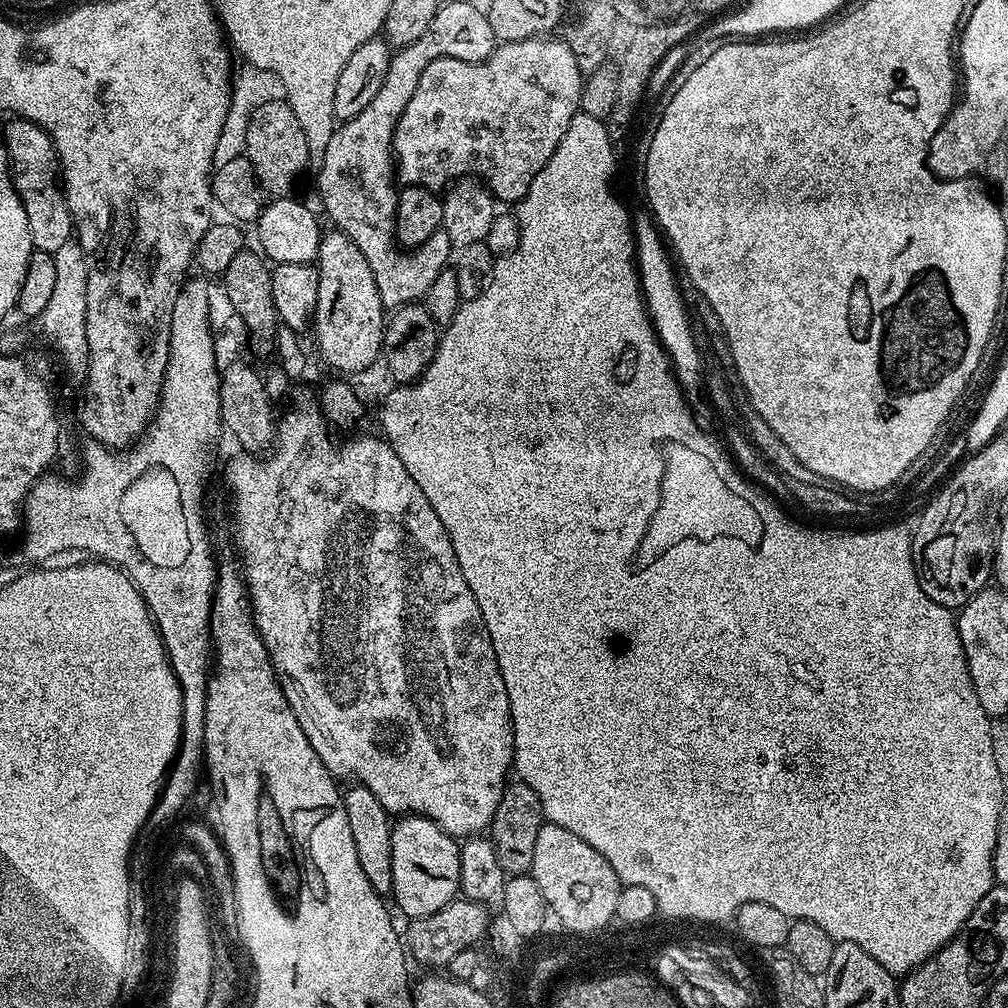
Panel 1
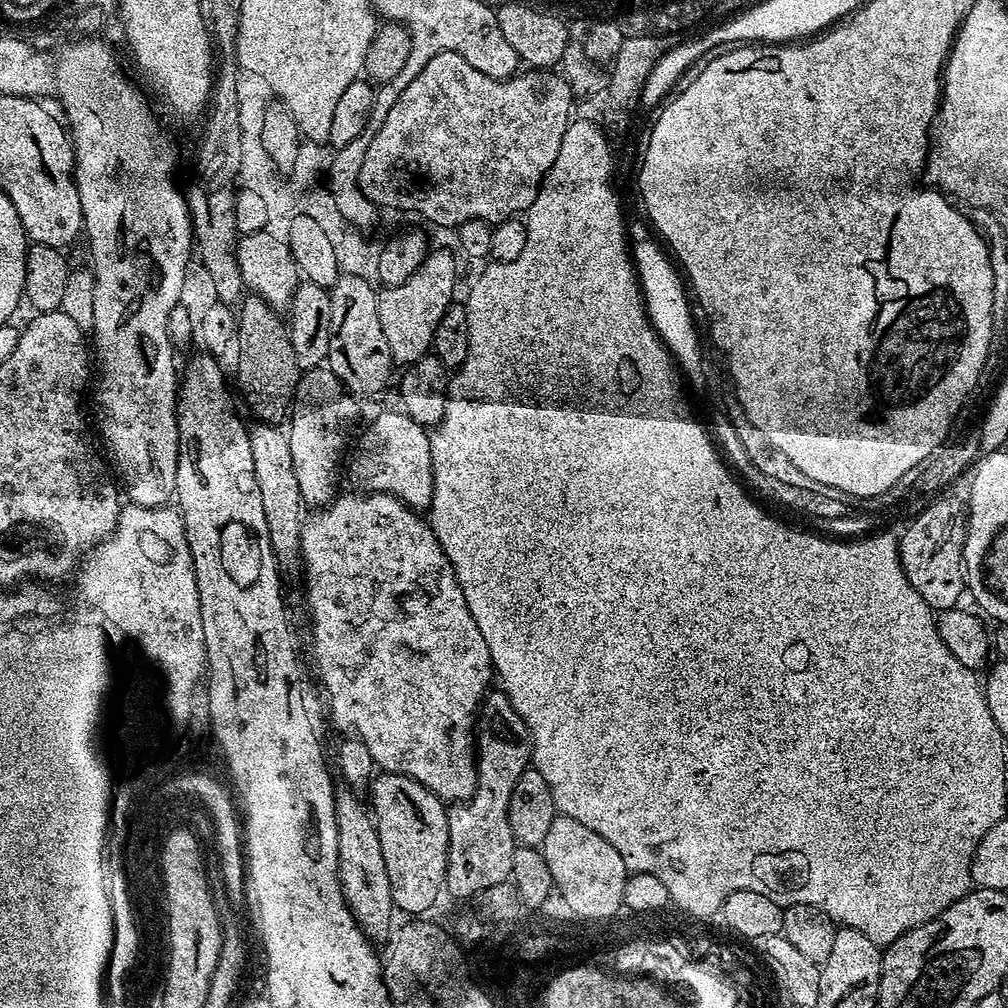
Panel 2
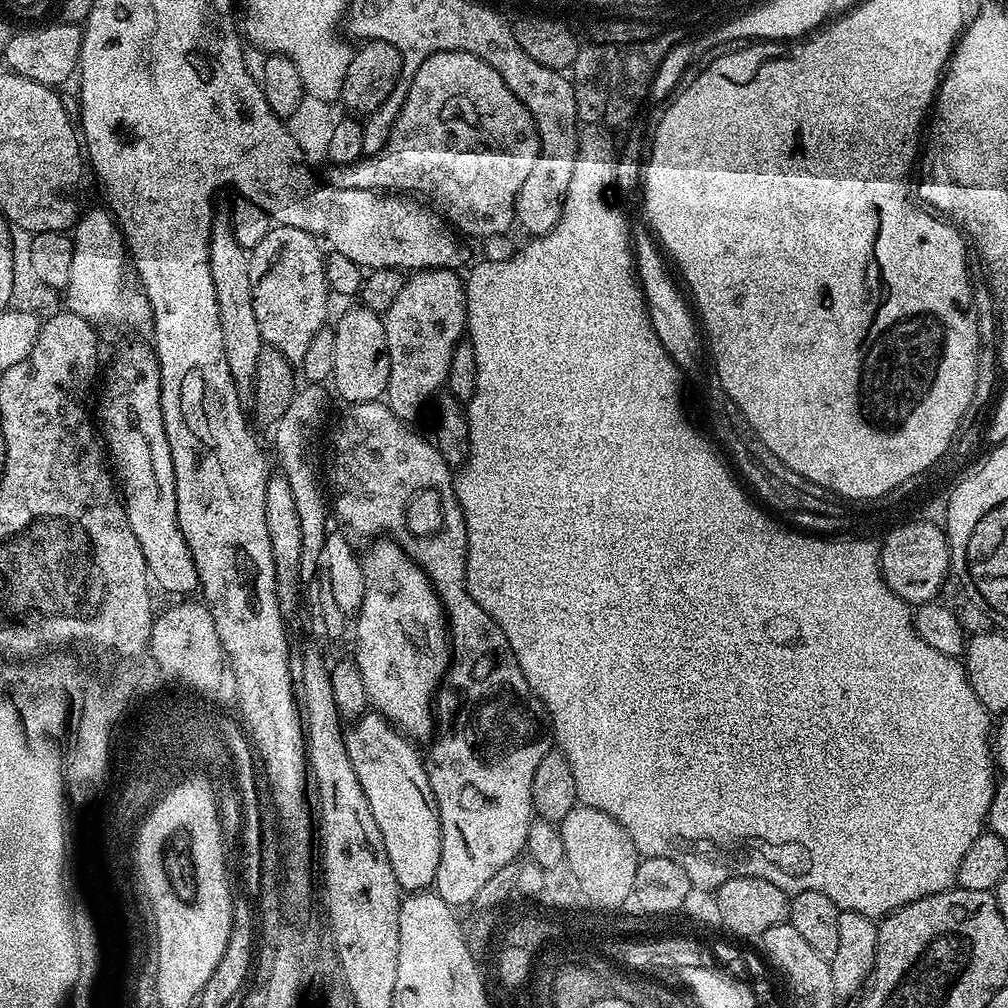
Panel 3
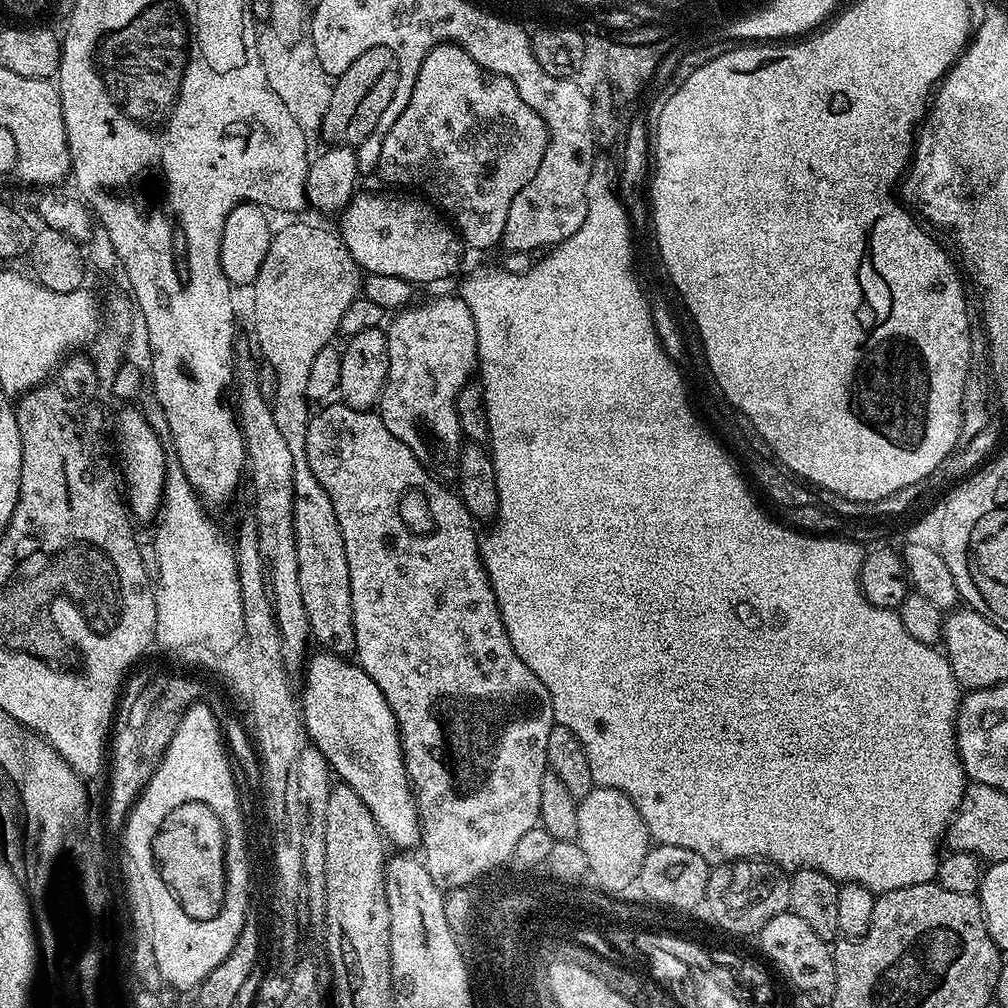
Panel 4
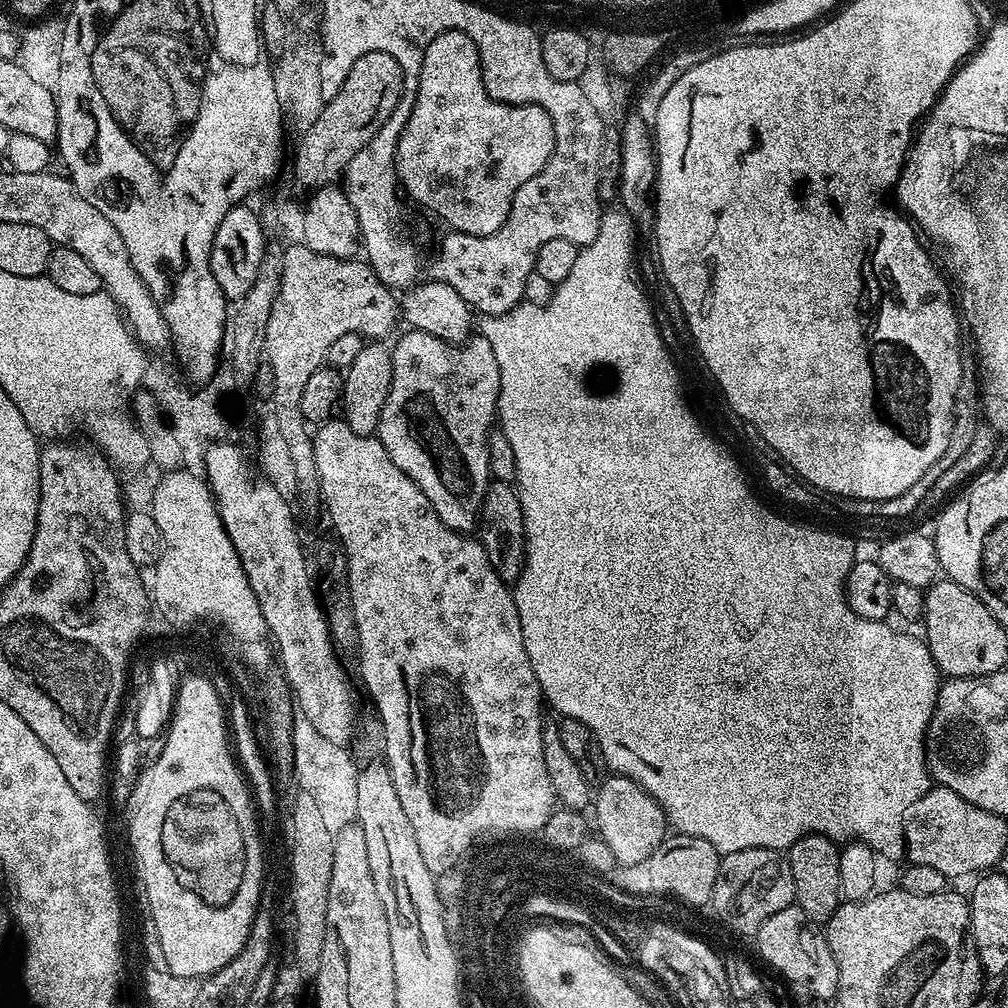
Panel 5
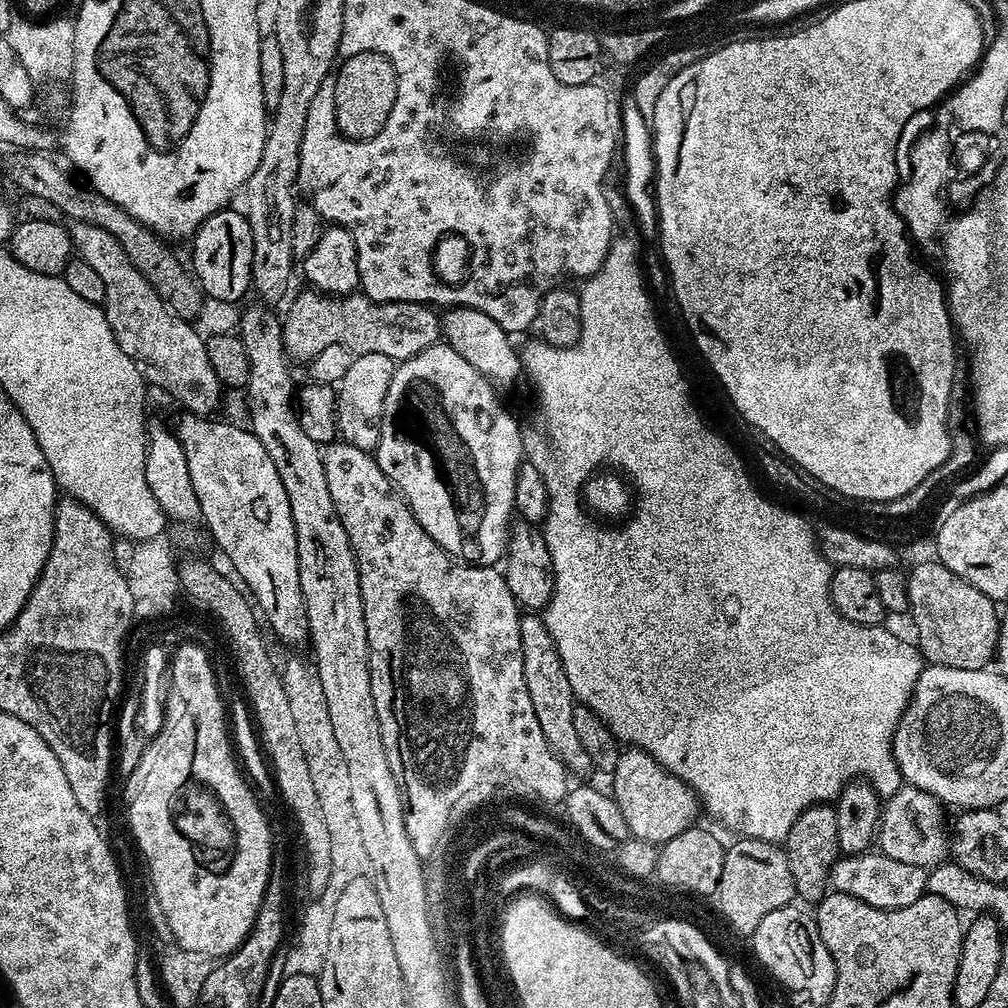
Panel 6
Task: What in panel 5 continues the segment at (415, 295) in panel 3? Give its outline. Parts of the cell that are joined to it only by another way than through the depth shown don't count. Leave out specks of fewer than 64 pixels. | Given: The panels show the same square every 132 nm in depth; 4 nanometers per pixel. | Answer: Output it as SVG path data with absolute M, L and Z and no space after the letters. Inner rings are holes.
M408 330L405 333L405 336L397 344L393 343L391 345L392 381L390 382L390 390L386 394L386 402L382 406L378 438L382 442L386 454L390 454L390 462L394 462L394 466L398 466L398 470L402 470L402 474L410 477L418 486L418 490L422 490L422 494L426 494L426 498L430 498L430 506L434 506L438 518L442 518L442 522L446 522L446 526L450 526L454 531L468 534L477 527L480 519L480 507L484 501L484 495L492 474L488 465L488 433L498 416L496 406L500 397L498 362L494 359L494 350L490 350L490 342L486 342L486 338L479 334L473 335L467 342L451 344L434 334L426 334L415 330Z

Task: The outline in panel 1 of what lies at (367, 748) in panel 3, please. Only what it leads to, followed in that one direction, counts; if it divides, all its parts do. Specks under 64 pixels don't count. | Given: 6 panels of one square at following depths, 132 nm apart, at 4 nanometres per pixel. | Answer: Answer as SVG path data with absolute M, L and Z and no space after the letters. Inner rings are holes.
M404 814L392 826L394 882L391 899L408 918L442 910L460 892L460 844L430 818Z

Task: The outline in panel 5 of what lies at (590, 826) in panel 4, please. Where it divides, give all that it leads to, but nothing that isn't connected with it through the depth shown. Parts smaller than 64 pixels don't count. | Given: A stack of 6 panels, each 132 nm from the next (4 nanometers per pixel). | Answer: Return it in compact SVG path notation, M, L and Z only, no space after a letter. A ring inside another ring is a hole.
M612 774L594 793L600 797L600 824L604 824L604 837L608 839L608 844L612 844L612 852L616 852L620 860L640 860L640 856L648 856L648 852L658 850L658 846L669 835L670 825L664 817L662 806L645 788L638 786L638 782Z

